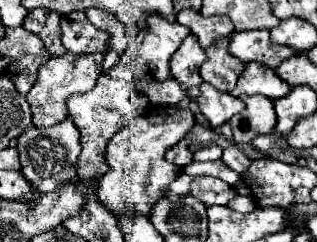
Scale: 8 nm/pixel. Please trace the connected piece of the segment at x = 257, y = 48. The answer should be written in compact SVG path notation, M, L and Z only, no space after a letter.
M245 31L245 33L231 33L231 43L229 43L231 55L241 59L243 63L259 61L271 69L275 69L281 61L289 59L295 51L283 45L275 45L269 39L269 31Z

